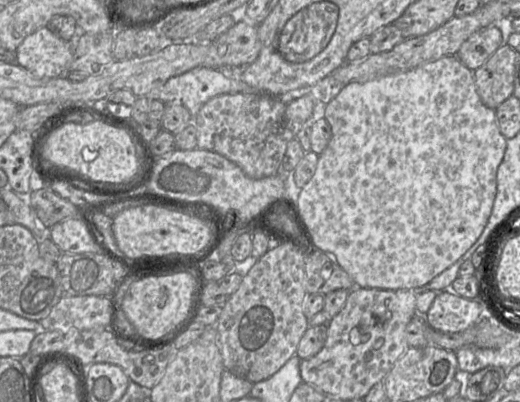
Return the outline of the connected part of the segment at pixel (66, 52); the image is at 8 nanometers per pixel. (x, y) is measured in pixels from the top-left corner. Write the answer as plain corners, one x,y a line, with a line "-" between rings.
47,26
39,28
16,49
17,63
36,77
64,76
69,71
71,60
71,42
55,35

